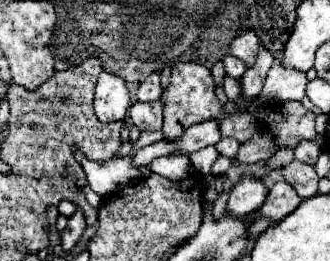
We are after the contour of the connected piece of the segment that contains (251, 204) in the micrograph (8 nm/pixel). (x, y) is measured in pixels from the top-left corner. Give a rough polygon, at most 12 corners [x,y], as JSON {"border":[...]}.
{"border":[[244,176],[226,202],[226,212],[246,218],[268,194],[260,178]]}

